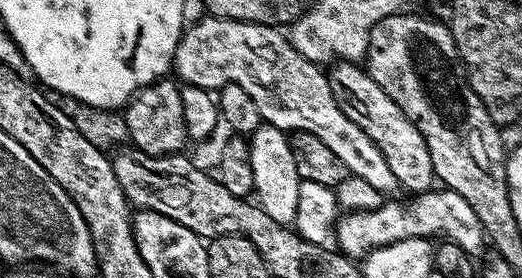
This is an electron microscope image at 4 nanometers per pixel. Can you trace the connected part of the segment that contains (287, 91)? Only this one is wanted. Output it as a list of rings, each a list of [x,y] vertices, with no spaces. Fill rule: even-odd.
[[[203,17],[183,30],[172,71],[183,84],[194,84],[211,93],[229,83],[240,85],[240,89],[247,90],[248,97],[256,101],[256,109],[265,122],[287,133],[307,131],[312,137],[320,137],[320,141],[344,161],[349,174],[364,177],[364,181],[384,197],[393,196],[390,194],[399,190],[392,169],[388,169],[388,161],[384,161],[384,153],[380,153],[372,137],[340,109],[327,72],[300,54],[279,28]]]

